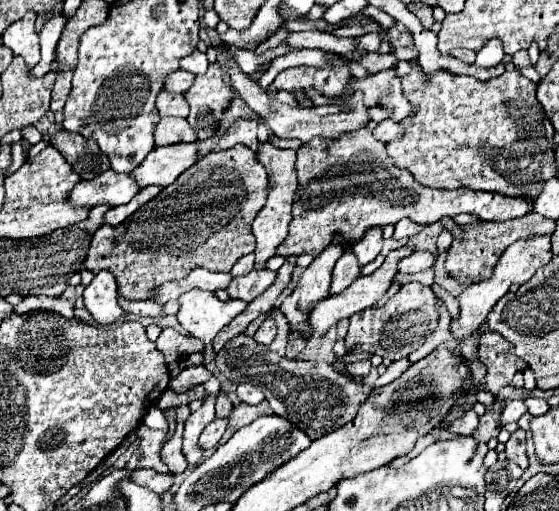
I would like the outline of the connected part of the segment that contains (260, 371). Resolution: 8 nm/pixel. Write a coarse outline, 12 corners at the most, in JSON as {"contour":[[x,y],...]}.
{"contour":[[249,335],[215,357],[309,439],[349,423],[371,387]]}

